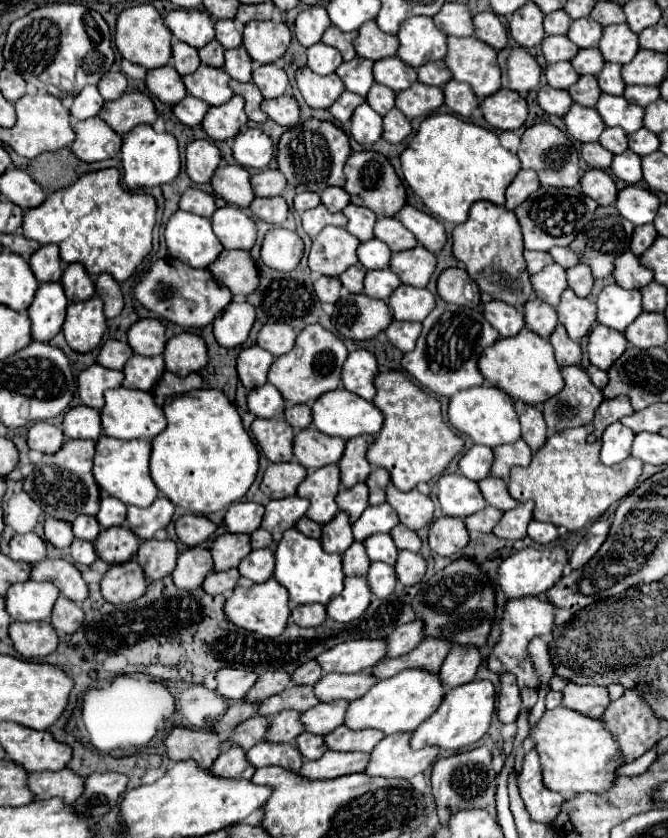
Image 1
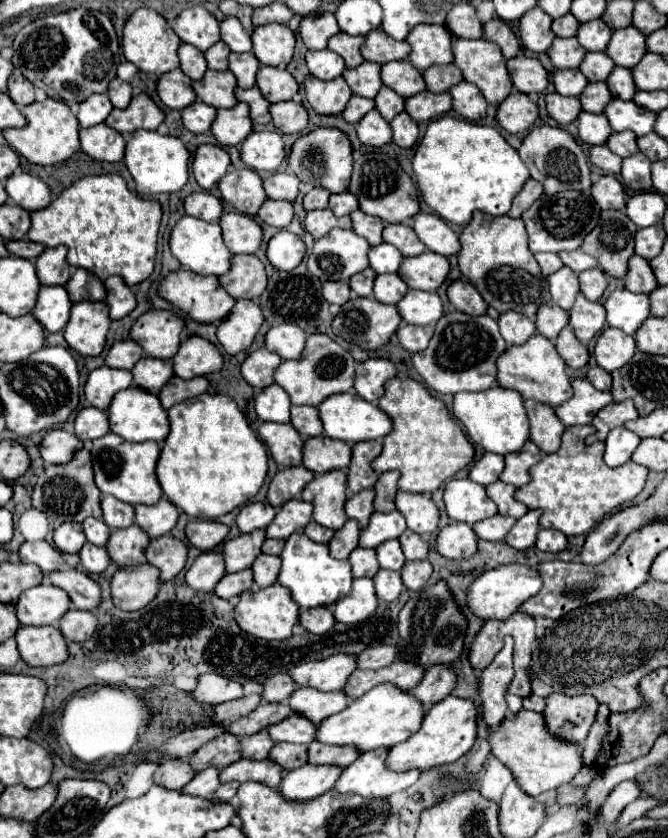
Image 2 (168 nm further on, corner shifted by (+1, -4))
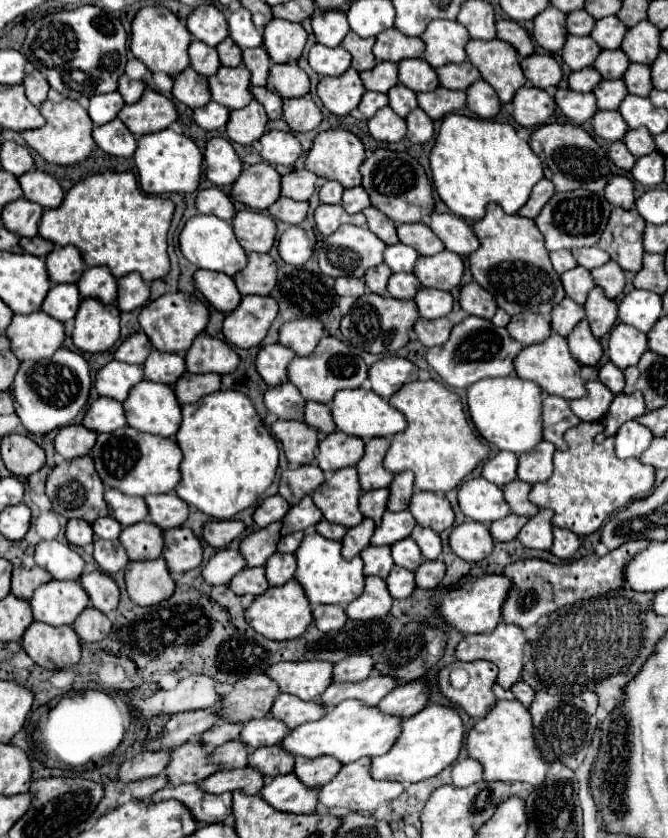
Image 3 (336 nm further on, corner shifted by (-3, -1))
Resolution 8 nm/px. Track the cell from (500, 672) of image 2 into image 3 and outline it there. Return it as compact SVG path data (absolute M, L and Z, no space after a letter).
M452 662L438 672L440 692L474 720L480 720L498 702L492 692L496 676L498 670L492 662Z

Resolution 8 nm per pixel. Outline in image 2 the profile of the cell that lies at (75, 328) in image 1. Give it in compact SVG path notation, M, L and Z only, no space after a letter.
M82 301L72 305L70 321L64 327L64 339L72 351L92 357L102 353L110 329L108 311L106 303Z

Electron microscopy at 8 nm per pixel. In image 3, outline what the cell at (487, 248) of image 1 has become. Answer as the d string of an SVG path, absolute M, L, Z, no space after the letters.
M492 202L488 204L484 218L478 220L472 230L480 240L480 248L468 256L474 282L488 290L496 298L498 308L506 310L510 316L530 310L548 318L550 310L566 294L560 274L556 274L548 262L548 250L544 248L544 238L540 230L536 230L534 220L518 214L504 214L504 210Z

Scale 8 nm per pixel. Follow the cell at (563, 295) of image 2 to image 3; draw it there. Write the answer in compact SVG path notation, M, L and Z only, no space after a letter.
M576 266L568 272L564 272L560 278L562 278L562 286L566 290L566 296L572 298L576 304L584 304L588 290L594 288L590 270L586 270L582 266Z

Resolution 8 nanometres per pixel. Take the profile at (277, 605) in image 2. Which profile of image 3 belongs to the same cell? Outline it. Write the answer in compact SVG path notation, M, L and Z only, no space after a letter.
M288 580L282 586L268 588L264 594L256 596L252 606L246 610L246 622L264 638L270 640L292 640L304 634L308 624L312 622L310 602L304 596L304 590L300 590L296 580Z

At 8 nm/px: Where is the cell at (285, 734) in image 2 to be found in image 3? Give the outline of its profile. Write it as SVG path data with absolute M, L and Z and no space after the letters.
M260 718L260 720L250 720L244 724L244 730L240 734L240 740L248 746L248 750L256 750L262 746L274 746L288 736L292 728L284 726L278 718Z

